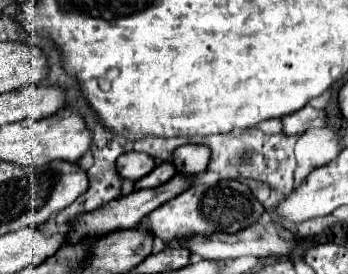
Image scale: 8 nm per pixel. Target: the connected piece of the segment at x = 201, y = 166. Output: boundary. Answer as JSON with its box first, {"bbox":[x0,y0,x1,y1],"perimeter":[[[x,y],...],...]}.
{"bbox":[174,145,210,175],"perimeter":[[[182,145],[174,151],[174,165],[178,173],[196,175],[206,171],[210,163],[210,149],[206,145]]]}

